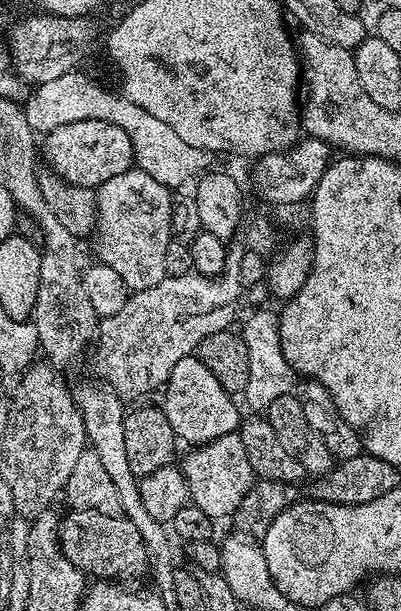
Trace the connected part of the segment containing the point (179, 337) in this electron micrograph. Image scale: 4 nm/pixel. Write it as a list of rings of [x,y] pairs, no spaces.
[[[229,250],[228,263],[224,266],[224,271],[221,275],[214,276],[213,279],[195,273],[189,273],[187,275],[168,275],[162,281],[158,281],[158,285],[150,285],[150,289],[131,292],[130,298],[126,301],[126,305],[122,305],[122,309],[119,313],[114,313],[110,317],[100,319],[94,343],[95,346],[100,346],[96,351],[96,363],[100,366],[101,373],[104,374],[101,375],[103,382],[109,384],[113,390],[116,391],[117,395],[123,397],[125,400],[136,399],[139,395],[148,395],[155,387],[156,390],[163,388],[164,384],[168,382],[170,373],[174,373],[174,365],[178,365],[178,361],[182,361],[182,357],[193,354],[193,352],[199,348],[201,341],[206,337],[210,337],[210,333],[229,330],[229,328],[233,326],[232,322],[236,319],[236,310],[240,307],[240,294],[242,294],[240,278],[238,277],[240,257],[241,252],[239,250]]]

